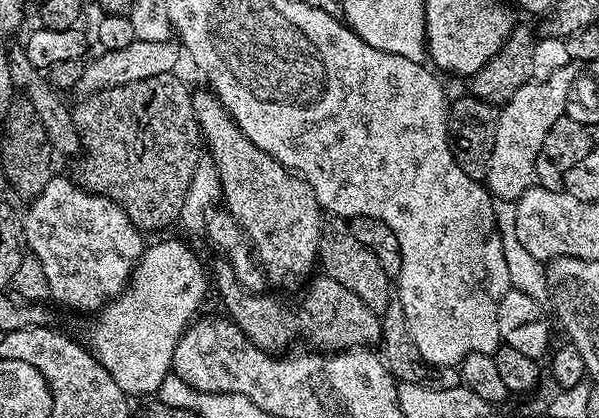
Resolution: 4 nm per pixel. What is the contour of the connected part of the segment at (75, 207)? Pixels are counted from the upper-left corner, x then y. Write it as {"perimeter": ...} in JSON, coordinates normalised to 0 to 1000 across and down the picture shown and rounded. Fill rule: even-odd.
{"perimeter":[[[100,414],[88,416],[87,428],[70,452],[67,467],[45,488],[47,507],[42,502],[37,514],[40,529],[40,579],[53,612],[63,624],[70,624],[70,644],[77,653],[77,672],[83,672],[85,713],[88,718],[95,715],[100,725],[109,725],[120,744],[149,744],[149,749],[154,749],[169,732],[170,720],[189,713],[195,699],[212,684],[220,641],[234,622],[234,612],[240,608],[244,574],[240,574],[242,565],[237,555],[217,529],[212,510],[189,476],[179,476],[174,467],[159,467],[155,457],[144,457],[132,438],[122,433],[119,426],[114,428],[105,428]]]}

